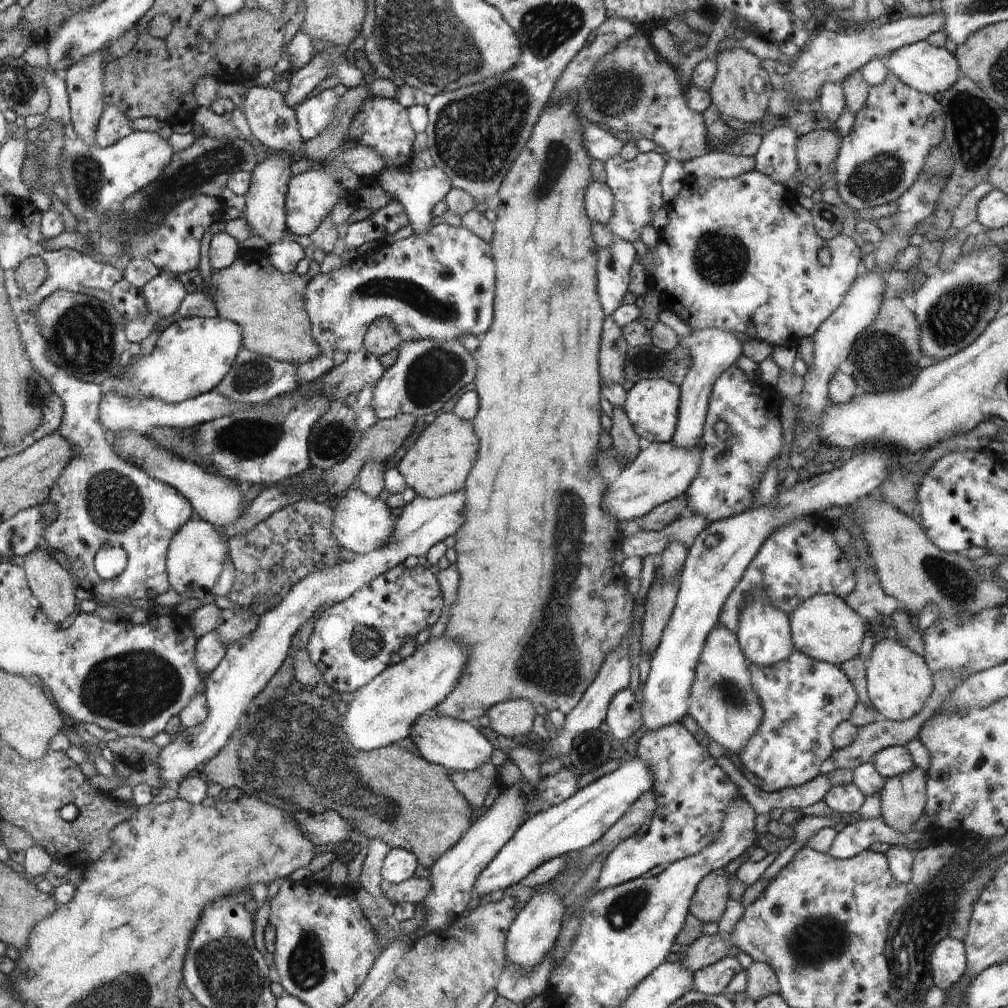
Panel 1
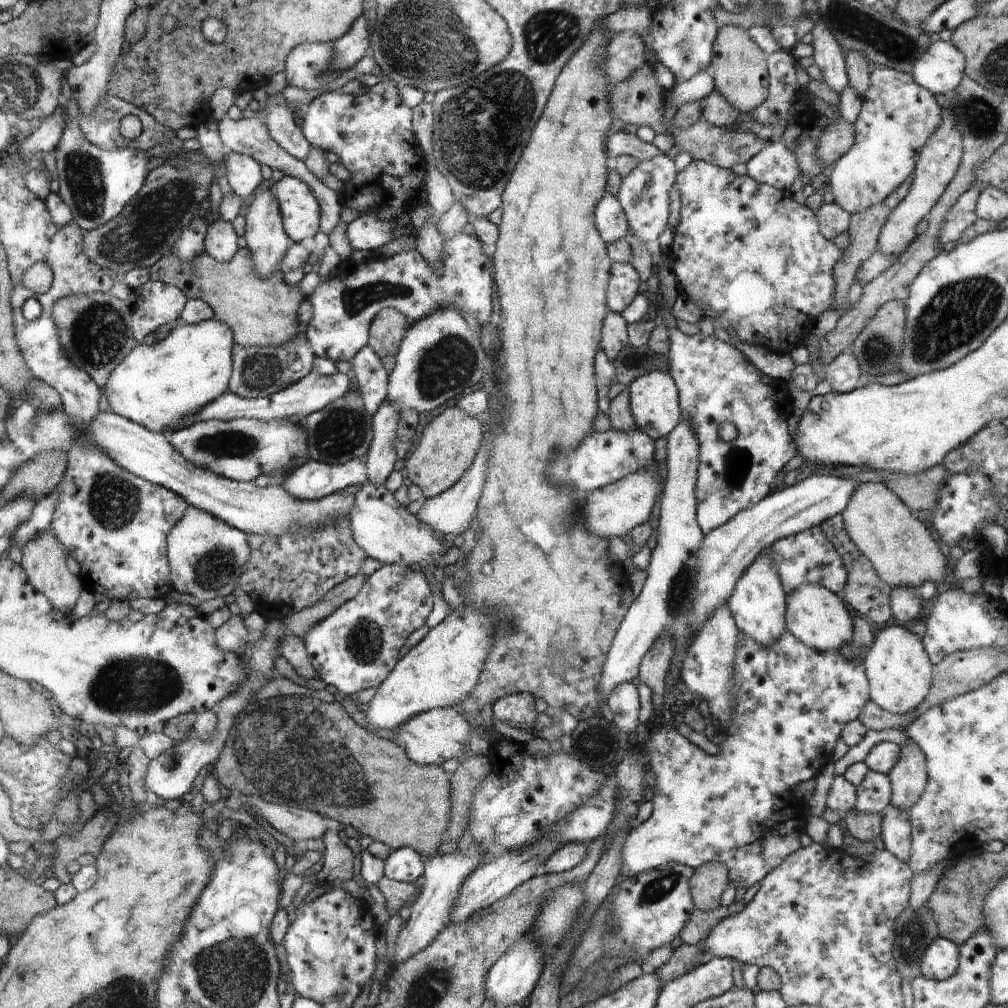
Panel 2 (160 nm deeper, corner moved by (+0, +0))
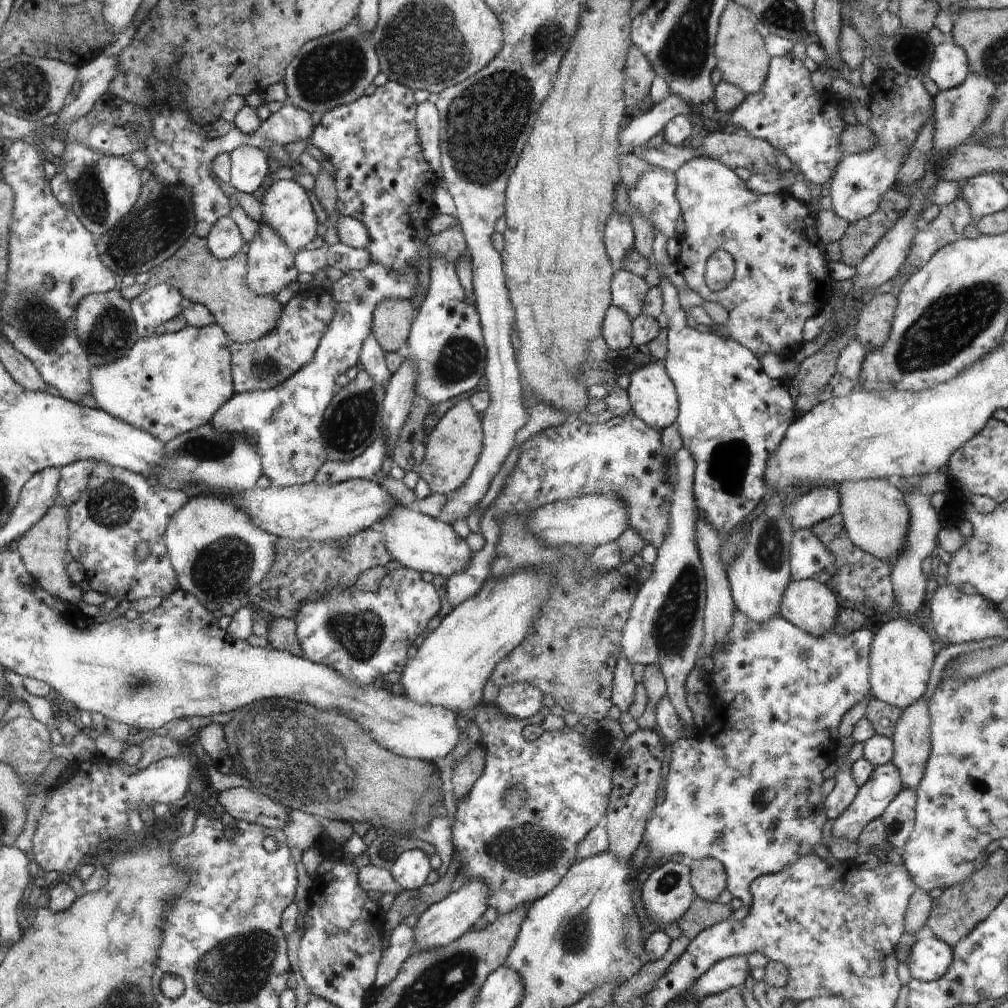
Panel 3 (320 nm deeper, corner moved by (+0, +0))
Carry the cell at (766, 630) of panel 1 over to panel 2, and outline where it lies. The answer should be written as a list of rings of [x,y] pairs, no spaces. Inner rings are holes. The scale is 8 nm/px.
[[[768,548],[764,549],[736,581],[732,594],[726,602],[739,632],[747,634],[750,639],[763,645],[778,640],[787,628],[785,614],[788,596],[782,588],[774,559],[767,550]]]

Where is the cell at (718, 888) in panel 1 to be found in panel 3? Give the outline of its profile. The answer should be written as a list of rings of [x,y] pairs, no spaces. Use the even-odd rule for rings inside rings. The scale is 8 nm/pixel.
[[[713,858],[689,861],[691,883],[694,892],[705,901],[716,901],[718,895],[727,888],[727,872],[723,864]]]

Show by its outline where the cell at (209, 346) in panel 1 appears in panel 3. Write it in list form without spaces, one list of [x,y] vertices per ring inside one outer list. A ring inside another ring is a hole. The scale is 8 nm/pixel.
[[[218,324],[204,328],[186,325],[182,330],[162,335],[139,337],[135,346],[122,359],[112,361],[91,371],[91,396],[98,409],[123,420],[140,430],[151,433],[165,444],[178,435],[210,424],[216,411],[234,398],[230,338]]]

